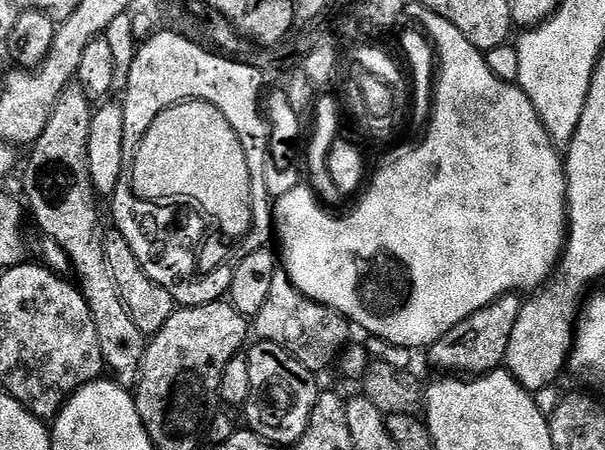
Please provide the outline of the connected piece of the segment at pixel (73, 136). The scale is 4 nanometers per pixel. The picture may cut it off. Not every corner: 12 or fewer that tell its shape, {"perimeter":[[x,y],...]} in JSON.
{"perimeter":[[58,96],[24,198],[68,254],[107,373],[140,380],[138,332],[106,264],[88,167],[93,103]]}

